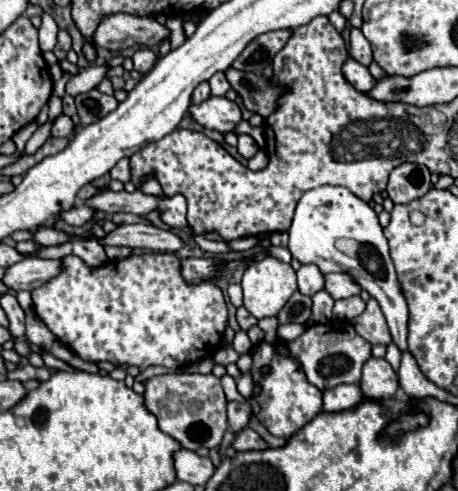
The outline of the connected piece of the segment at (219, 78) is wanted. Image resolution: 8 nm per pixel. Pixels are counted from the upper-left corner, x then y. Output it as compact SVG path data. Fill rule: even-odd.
M224 71L216 73L208 83L210 83L210 87L212 87L212 95L224 95L224 93L230 89L230 83L228 83Z

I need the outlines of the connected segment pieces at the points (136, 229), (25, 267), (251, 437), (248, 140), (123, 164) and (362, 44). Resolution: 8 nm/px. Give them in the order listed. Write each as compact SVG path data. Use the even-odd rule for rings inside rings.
M134 223L134 225L118 225L114 231L106 233L104 239L98 239L100 245L124 245L124 247L140 247L150 251L178 251L184 241L166 231L158 229L148 223Z
M26 257L6 269L2 283L14 291L32 291L44 285L48 277L56 277L56 273L60 273L60 259L52 261L40 257Z
M244 427L234 435L232 447L236 451L254 451L254 449L266 449L268 445L262 441L262 437L256 431L252 431L250 427Z
M240 135L240 137L238 137L238 153L240 153L244 159L254 157L258 151L260 151L260 147L256 145L256 141L254 141L250 135Z
M128 157L120 159L120 161L112 167L110 177L112 177L112 179L118 179L118 181L122 181L122 183L130 181L130 179L132 179L132 175L130 175L130 159L128 159Z
M352 29L350 31L350 55L360 61L362 65L370 65L372 63L372 49L368 39L362 35L360 29Z

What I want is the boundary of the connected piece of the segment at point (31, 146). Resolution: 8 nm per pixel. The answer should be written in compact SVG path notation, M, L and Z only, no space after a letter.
M44 123L38 127L38 131L26 143L26 153L36 153L36 149L40 149L40 145L44 145L44 141L50 137L50 127L52 127L52 123Z

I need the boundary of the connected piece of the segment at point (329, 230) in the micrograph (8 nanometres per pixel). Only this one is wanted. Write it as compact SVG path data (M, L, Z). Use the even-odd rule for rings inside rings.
M322 185L310 189L296 205L288 235L288 249L292 257L298 257L300 263L312 263L322 273L348 273L362 289L366 289L370 297L378 301L388 321L392 341L400 351L406 351L408 305L400 293L400 283L396 281L396 271L388 253L388 241L378 223L378 215L366 201L356 197L348 187L340 185ZM338 239L348 239L348 253L336 247Z

